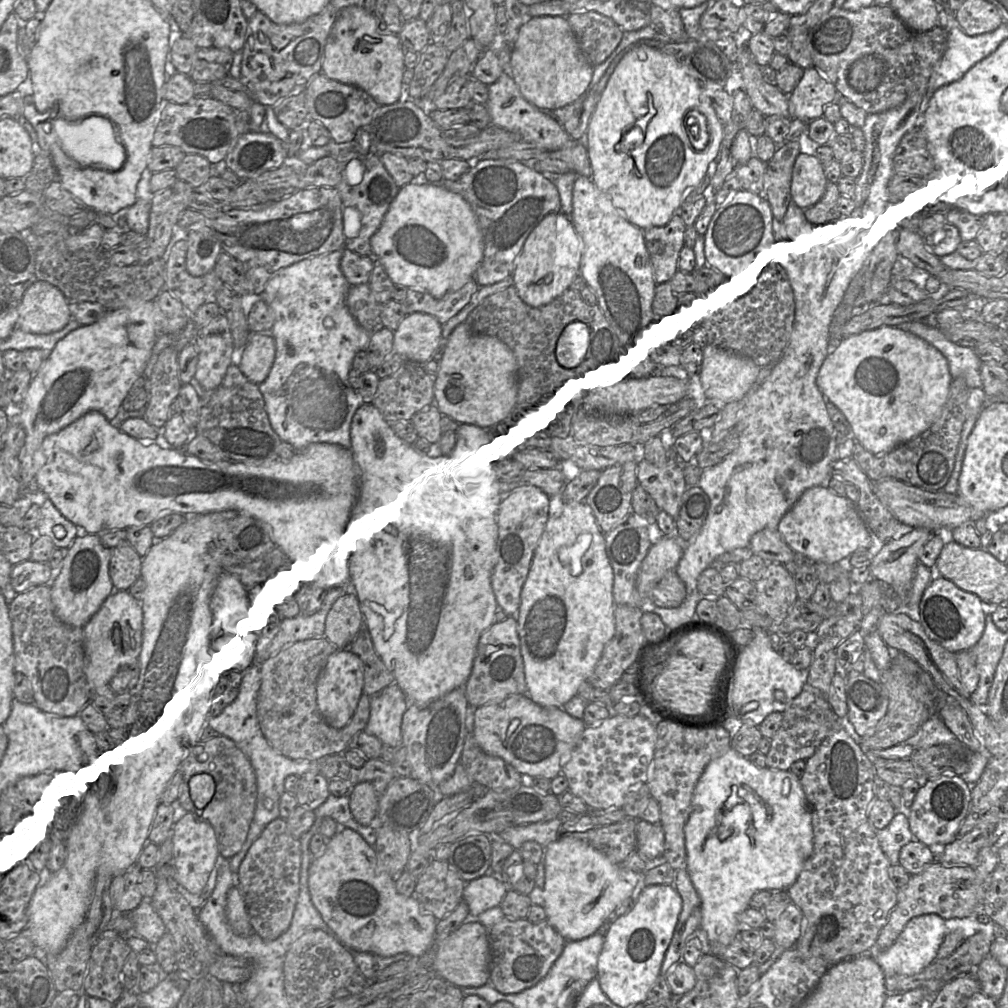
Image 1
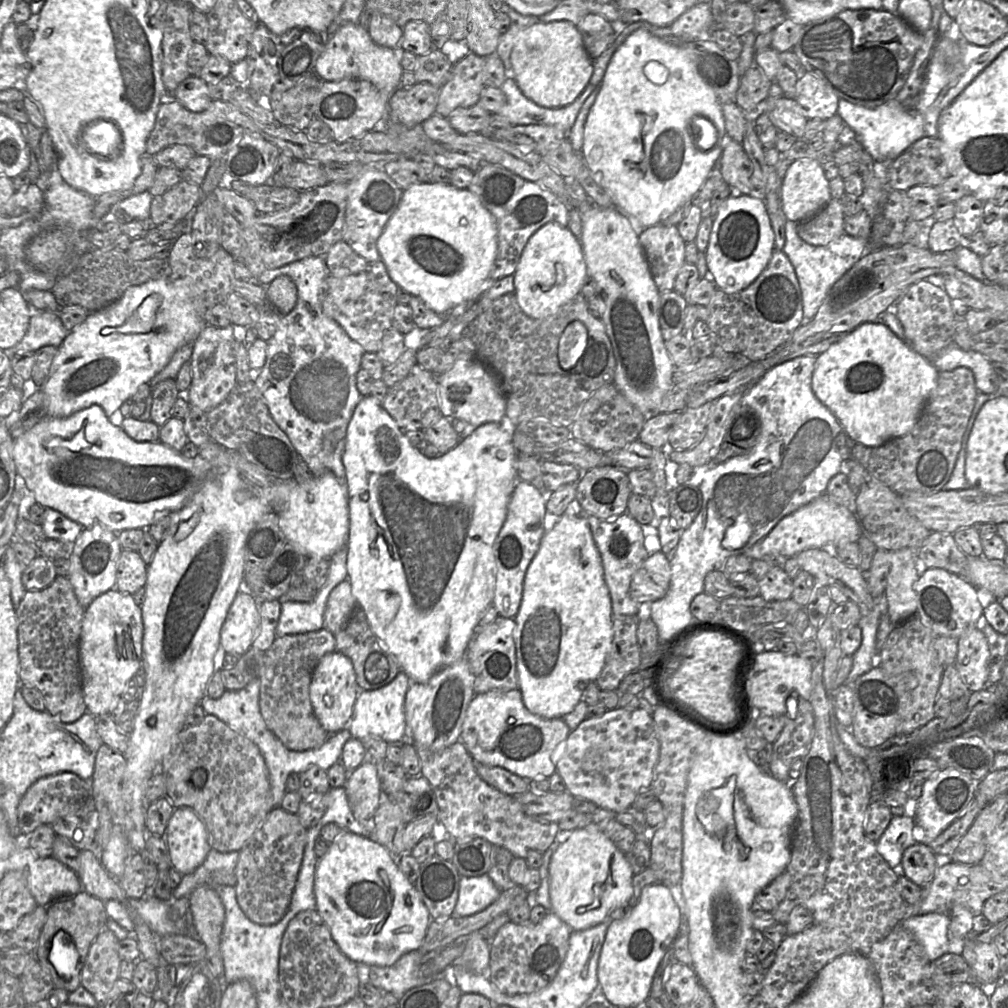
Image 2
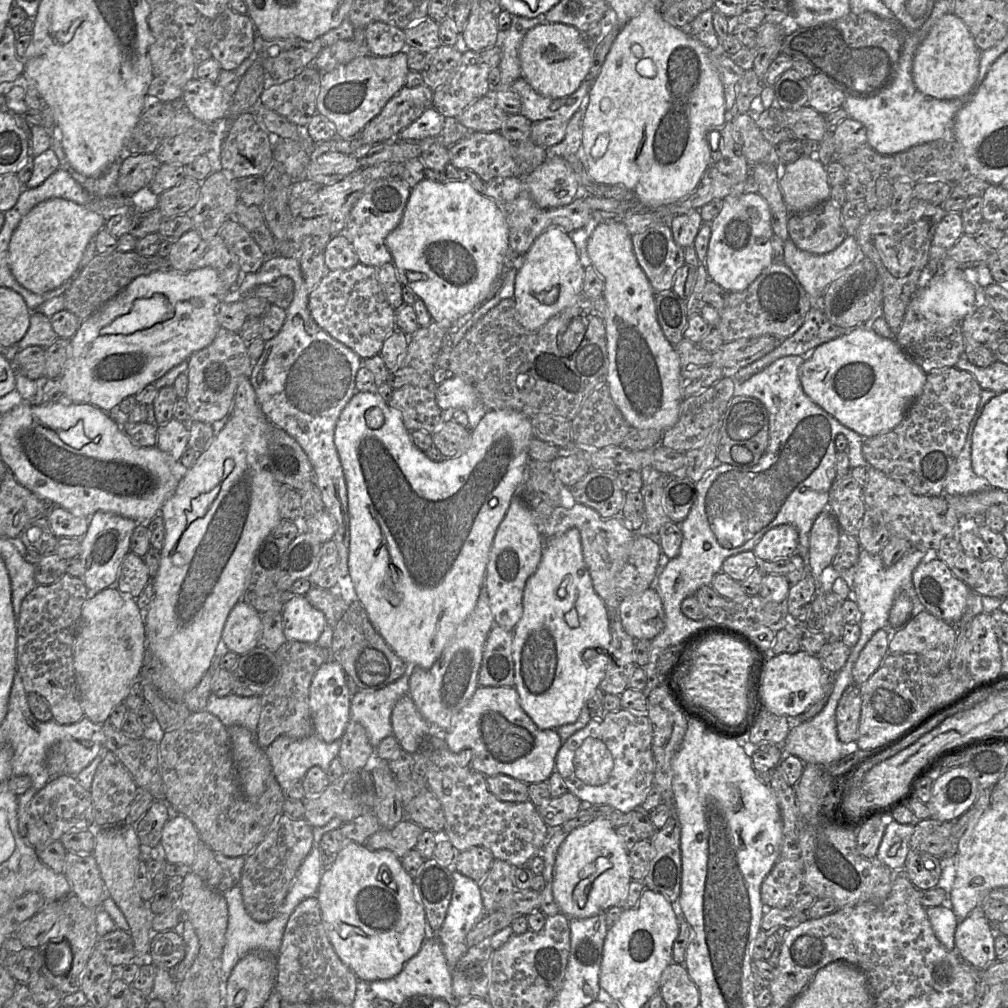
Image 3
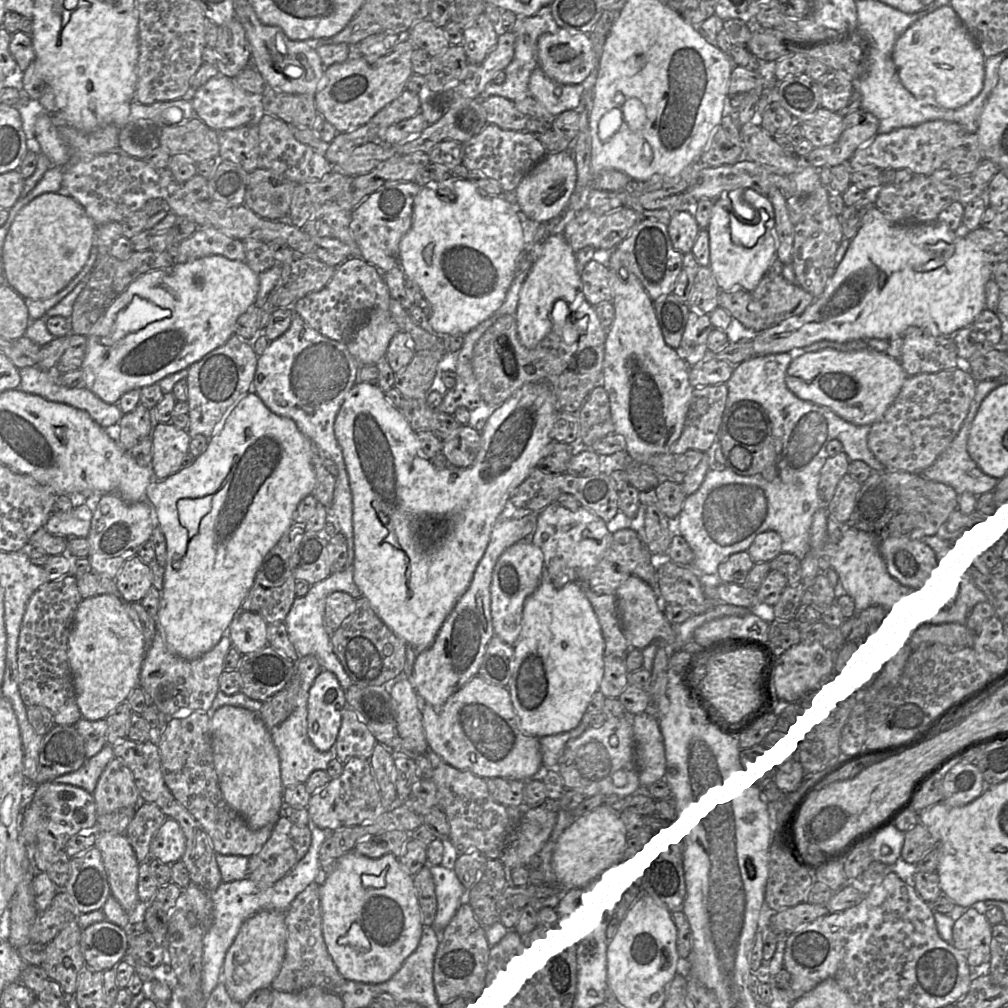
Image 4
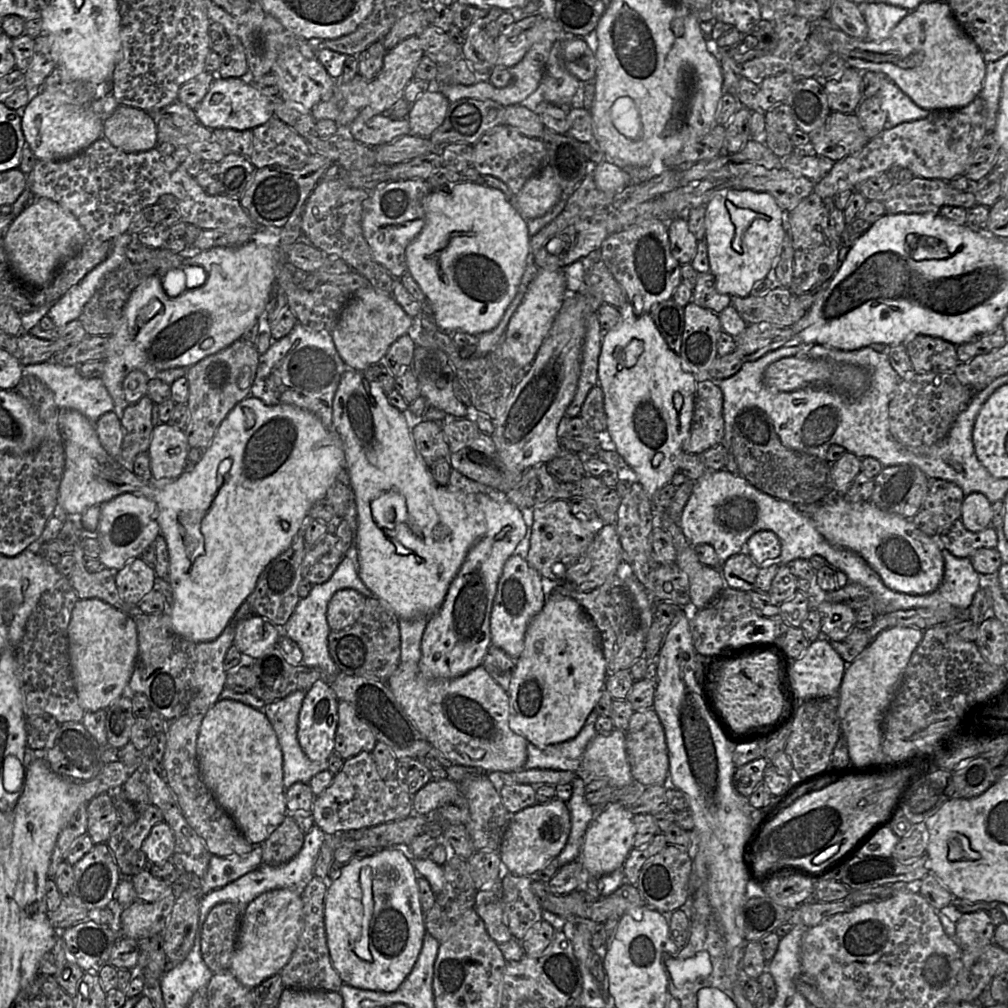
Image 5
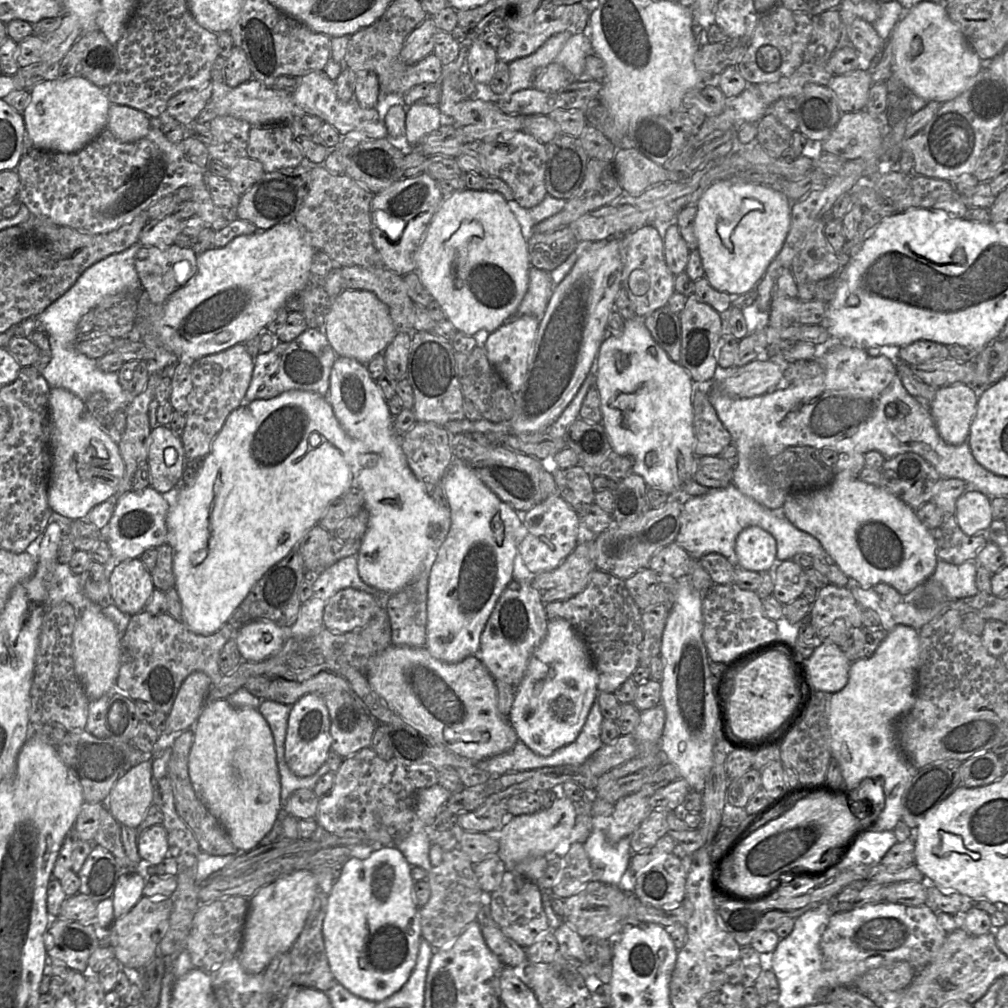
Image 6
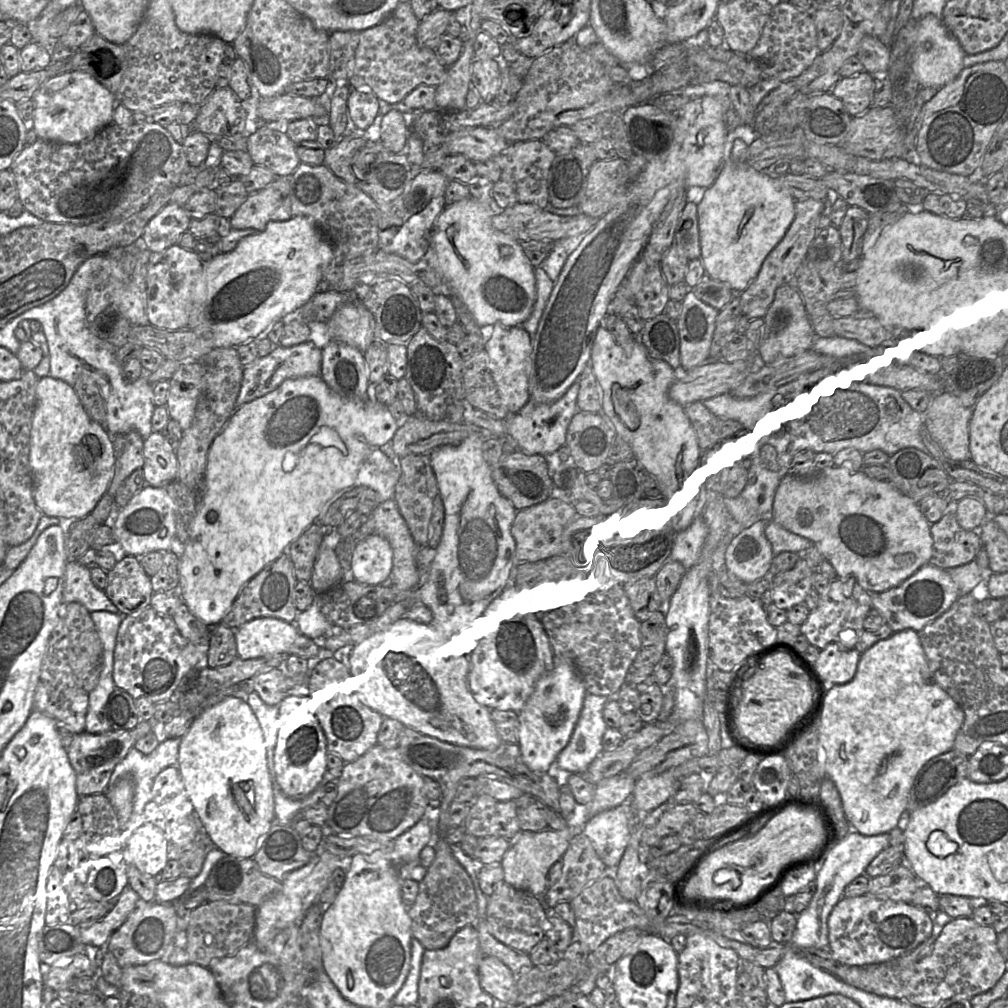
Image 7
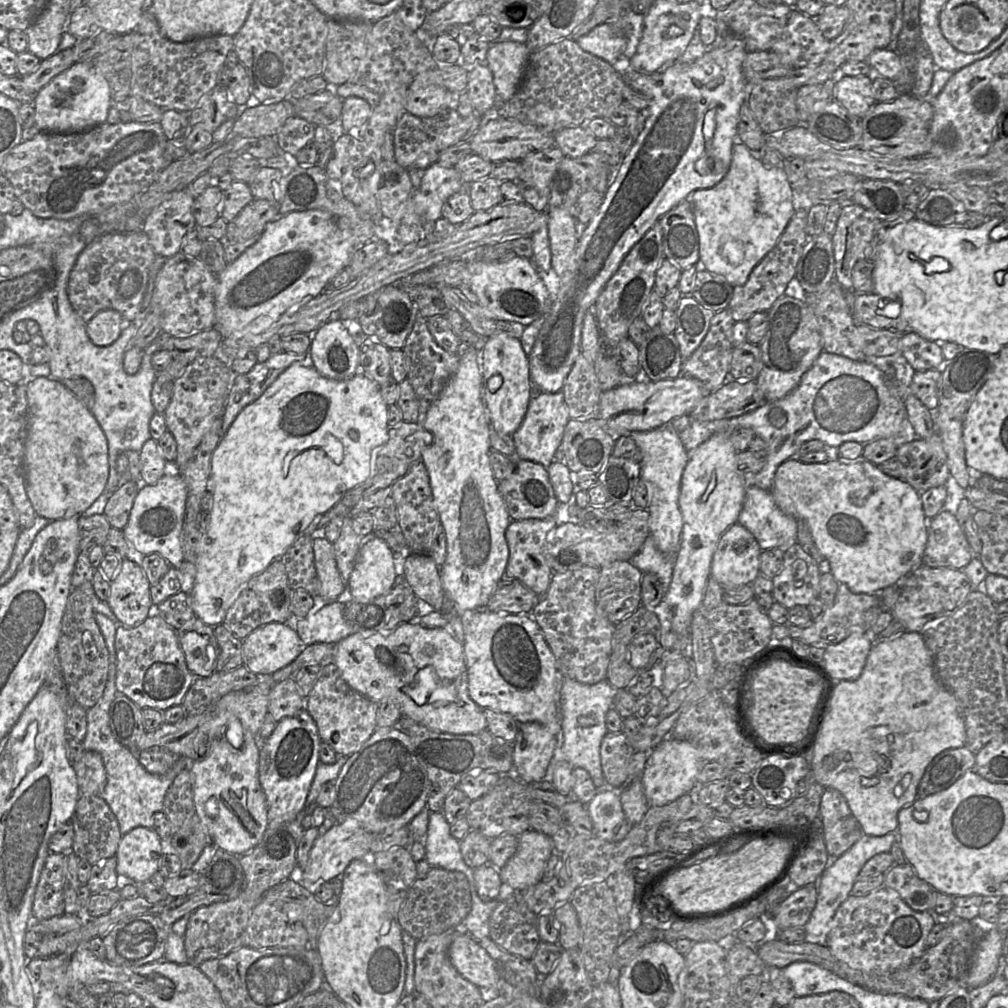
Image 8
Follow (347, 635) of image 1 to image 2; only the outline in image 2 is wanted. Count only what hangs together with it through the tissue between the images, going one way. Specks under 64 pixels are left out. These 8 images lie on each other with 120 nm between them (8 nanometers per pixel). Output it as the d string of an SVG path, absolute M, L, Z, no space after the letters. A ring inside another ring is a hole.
M348 580L337 585L329 595L324 613L324 628L337 634L348 622L357 607Z

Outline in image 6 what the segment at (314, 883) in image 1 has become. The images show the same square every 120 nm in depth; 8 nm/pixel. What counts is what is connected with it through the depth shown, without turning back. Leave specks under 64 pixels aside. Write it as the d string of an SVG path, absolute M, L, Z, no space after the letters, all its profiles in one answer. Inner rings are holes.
M384 846L373 851L365 859L351 856L343 864L341 875L339 879L334 882L332 890L328 896L327 909L323 920L322 934L330 970L336 982L344 986L352 994L358 997L370 1001L382 1001L388 998L405 984L416 964L422 934L419 907L414 903L413 893L415 880L411 876L411 868L412 866L407 862L404 855L396 846Z

